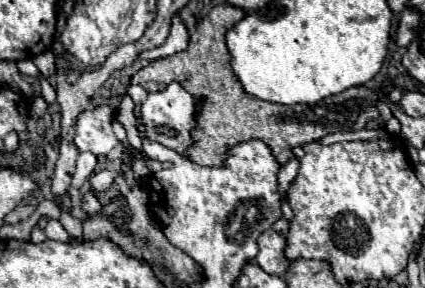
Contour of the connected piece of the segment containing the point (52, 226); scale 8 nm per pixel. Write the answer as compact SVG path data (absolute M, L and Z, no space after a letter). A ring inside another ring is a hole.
M49 220L49 224L45 226L45 234L47 234L47 238L51 238L51 240L61 240L61 242L67 242L67 240L69 240L69 234L67 234L67 230L61 226L59 220Z

